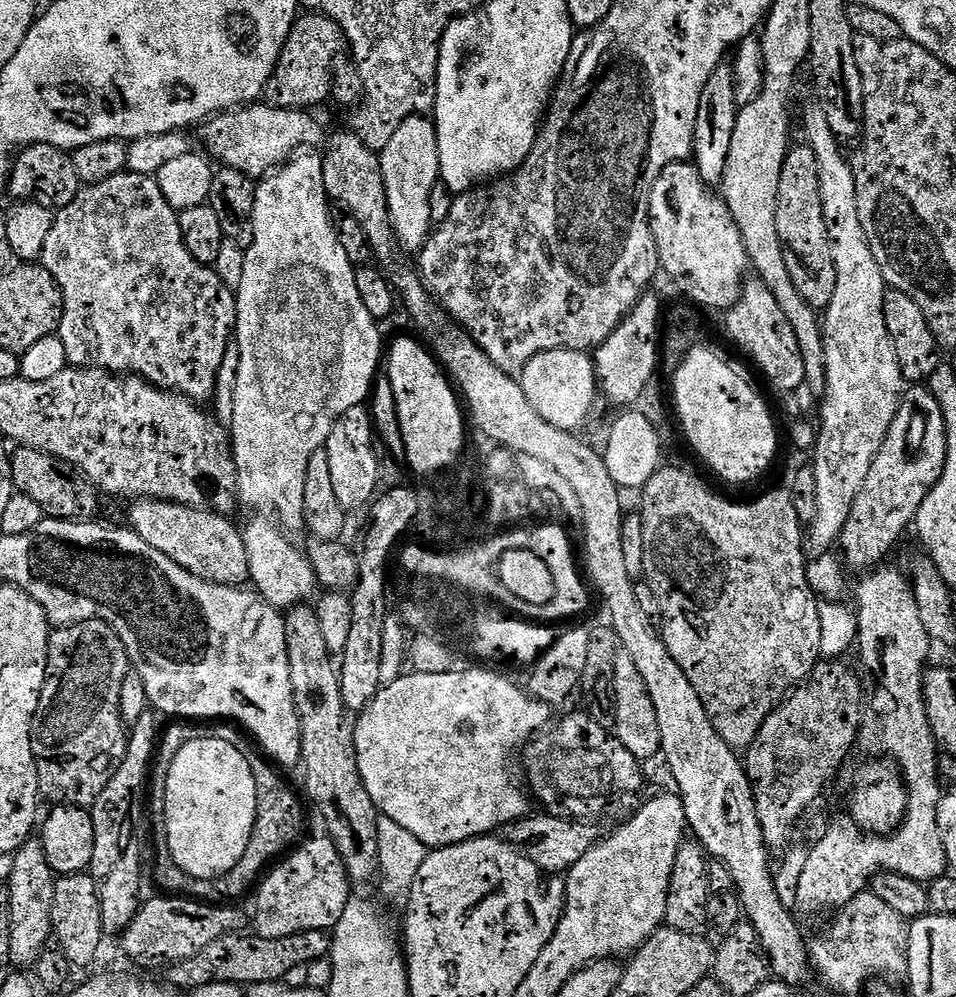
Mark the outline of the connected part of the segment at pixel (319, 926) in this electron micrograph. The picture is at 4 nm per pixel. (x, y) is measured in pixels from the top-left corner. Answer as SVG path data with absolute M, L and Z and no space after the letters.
M320 834L315 838L317 840L308 840L304 845L301 843L295 851L285 855L259 881L255 889L255 935L262 938L286 938L290 934L310 930L332 930L342 918L342 914L349 911L348 899L352 896L354 885L348 879L348 871L339 850L328 836Z

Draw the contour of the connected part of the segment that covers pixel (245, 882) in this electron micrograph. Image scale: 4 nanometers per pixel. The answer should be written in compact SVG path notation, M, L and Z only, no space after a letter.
M258 758L252 760L252 773L258 790L258 810L250 846L246 846L246 854L238 862L236 869L227 876L221 876L218 881L219 887L224 887L224 892L228 896L240 896L243 894L244 888L250 887L249 889L251 889L261 879L265 869L297 843L296 835L299 834L300 823L304 820L299 798L280 781L279 774L275 772L277 769L267 759L264 760L258 760Z

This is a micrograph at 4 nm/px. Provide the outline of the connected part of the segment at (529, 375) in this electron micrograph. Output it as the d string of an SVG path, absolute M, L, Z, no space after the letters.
M569 348L540 352L523 365L518 379L526 398L530 400L530 406L534 406L534 410L538 410L538 414L542 414L550 426L580 430L584 419L592 412L596 396L598 400L596 365L587 352L575 352Z

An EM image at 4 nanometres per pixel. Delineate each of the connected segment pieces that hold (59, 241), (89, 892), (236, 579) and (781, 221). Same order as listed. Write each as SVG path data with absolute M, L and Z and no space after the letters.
M125 170L105 180L97 180L81 187L76 197L55 213L50 234L46 234L42 266L56 279L56 286L60 290L62 311L58 317L58 335L62 346L66 346L66 358L71 367L100 368L103 372L113 374L141 376L157 388L165 388L168 392L179 392L181 396L187 396L189 400L197 402L211 401L215 397L219 367L222 366L223 356L229 344L234 340L235 297L233 291L220 280L219 271L213 270L207 264L200 264L192 257L190 250L184 245L177 209L170 207L166 198L162 198L162 192L152 176L143 176Z
M75 872L72 876L60 876L55 881L55 890L52 910L52 930L55 943L67 957L72 966L84 968L87 964L92 964L96 960L96 955L100 952L100 939L106 935L104 926L104 910L102 907L102 892L100 894L97 881L91 875L84 872Z
M136 498L131 501L127 523L133 532L154 550L162 550L166 558L178 562L190 574L212 584L240 586L249 579L247 556L241 529L232 525L227 515L207 508L176 504L173 500Z
M793 147L789 151L782 166L777 198L777 232L790 278L794 278L798 294L806 298L811 308L827 309L836 289L836 267L832 261L832 245L828 242L826 218L820 205L816 159L810 147Z

